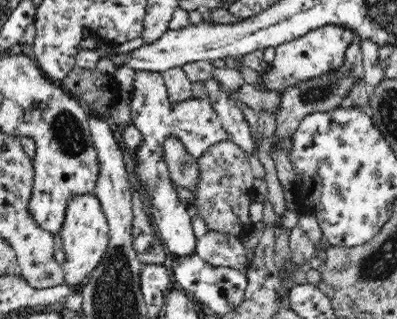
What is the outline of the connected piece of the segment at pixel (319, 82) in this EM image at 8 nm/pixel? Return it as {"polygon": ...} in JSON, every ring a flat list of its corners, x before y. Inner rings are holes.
{"polygon":[[358,41,350,43,344,54,344,64,328,74,302,80,294,86,288,86,280,93,280,104,277,112,276,134,281,141,282,138,294,134,296,128,304,116,315,112,326,112,340,107,356,81,363,80,363,54]]}

